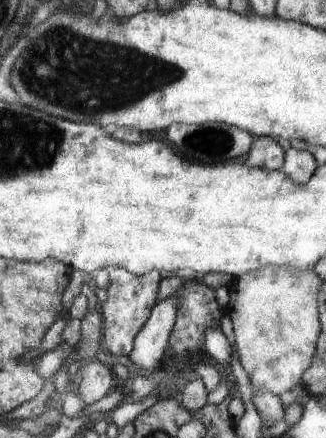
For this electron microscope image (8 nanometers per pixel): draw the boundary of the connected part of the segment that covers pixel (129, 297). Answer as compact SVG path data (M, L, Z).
M109 267L106 269L109 274L109 287L107 301L103 305L98 304L103 317L101 345L106 352L116 356L128 356L133 351L133 341L137 333L143 329L143 325L149 319L151 310L159 295L160 271L153 270L143 276L133 275L123 268Z

